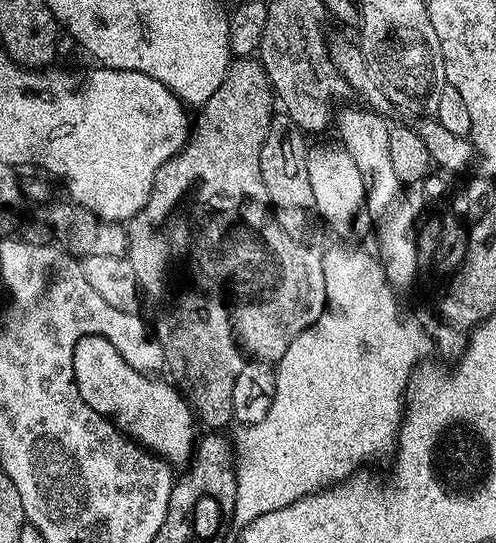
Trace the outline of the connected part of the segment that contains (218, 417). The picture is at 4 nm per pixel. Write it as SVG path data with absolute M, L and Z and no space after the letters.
M255 56L237 57L231 62L224 76L224 82L210 95L208 102L199 110L200 118L195 118L194 128L190 133L190 140L175 157L171 157L156 173L150 195L146 203L132 220L127 222L128 235L128 262L134 267L134 275L140 284L143 300L152 308L150 316L150 329L164 352L164 363L167 372L172 372L171 380L177 389L184 395L185 401L191 407L193 414L198 418L199 424L208 431L224 431L228 424L233 424L232 396L234 395L234 379L238 379L238 371L246 367L248 361L279 362L282 355L286 355L286 347L302 335L302 331L310 328L324 313L328 300L326 299L326 275L324 274L324 258L319 252L311 253L305 242L290 239L286 231L272 214L270 195L266 195L266 183L262 183L262 143L266 143L266 135L272 126L274 110L274 90L268 73Z

